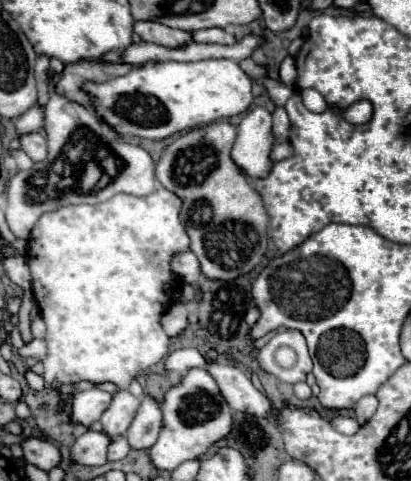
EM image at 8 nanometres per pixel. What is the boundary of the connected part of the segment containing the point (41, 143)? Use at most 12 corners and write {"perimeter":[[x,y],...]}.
{"perimeter":[[44,133],[22,135],[20,145],[32,161],[44,161]]}

